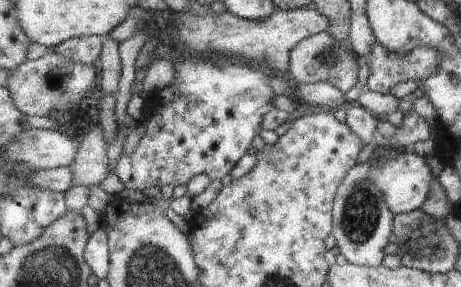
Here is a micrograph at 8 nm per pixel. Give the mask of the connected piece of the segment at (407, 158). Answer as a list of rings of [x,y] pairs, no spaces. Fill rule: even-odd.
[[[406,151],[399,157],[399,161],[388,161],[384,166],[377,166],[372,169],[370,177],[378,185],[378,189],[384,193],[386,205],[393,211],[394,215],[412,213],[424,205],[424,201],[430,195],[430,187],[434,183],[434,171],[426,163],[422,155],[416,155],[412,151]]]

